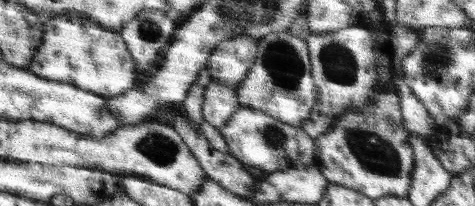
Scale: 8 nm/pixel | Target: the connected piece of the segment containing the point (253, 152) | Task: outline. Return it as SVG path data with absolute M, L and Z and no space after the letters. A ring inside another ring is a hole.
M241 106L220 130L230 148L230 155L240 163L261 168L266 173L314 165L313 137L304 129L282 123L263 111Z

